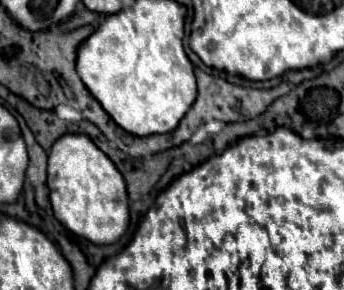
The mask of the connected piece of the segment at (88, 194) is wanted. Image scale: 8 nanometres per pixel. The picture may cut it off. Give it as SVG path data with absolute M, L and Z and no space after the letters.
M64 134L54 142L48 153L47 186L54 218L72 234L94 244L112 244L126 232L130 210L124 178L88 136Z

